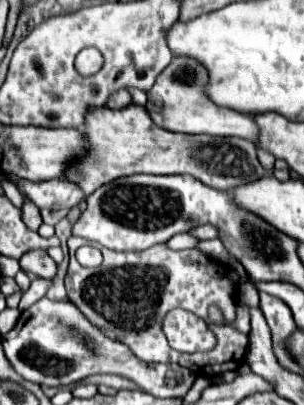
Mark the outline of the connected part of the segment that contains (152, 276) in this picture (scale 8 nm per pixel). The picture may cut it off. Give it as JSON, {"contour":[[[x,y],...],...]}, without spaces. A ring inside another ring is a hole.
{"contour":[[[70,237],[70,267],[66,275],[66,291],[68,299],[82,311],[82,315],[92,321],[92,325],[100,327],[102,333],[110,339],[116,339],[130,347],[130,351],[146,363],[178,363],[188,367],[194,375],[200,377],[216,377],[226,371],[236,371],[242,365],[248,337],[234,331],[230,323],[236,315],[236,305],[230,289],[230,279],[226,267],[212,261],[208,255],[186,249],[186,251],[172,251],[166,245],[154,245],[146,251],[112,251],[102,245],[96,245],[104,261],[96,269],[86,269],[76,261],[76,249],[88,245],[86,239]],[[210,303],[222,311],[224,323],[212,323],[212,329],[218,337],[216,349],[210,353],[180,353],[174,351],[162,331],[162,321],[168,311],[182,307],[204,321],[208,319]]]}

